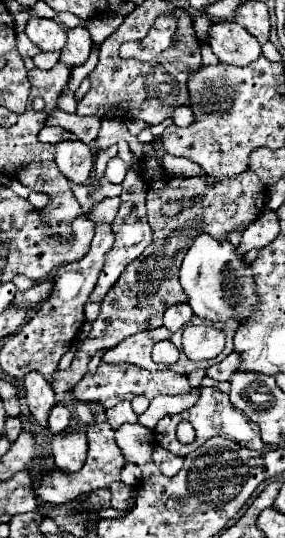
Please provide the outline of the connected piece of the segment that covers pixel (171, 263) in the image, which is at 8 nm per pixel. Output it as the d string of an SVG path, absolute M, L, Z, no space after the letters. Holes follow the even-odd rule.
M253 170L243 172L237 178L229 180L219 180L215 186L207 186L203 176L195 178L179 178L179 176L163 176L157 180L157 184L151 184L147 188L147 218L151 224L153 232L153 242L145 248L145 252L133 260L121 274L121 278L115 282L115 286L107 292L103 304L101 304L101 314L93 322L93 328L87 336L87 340L79 346L75 352L75 358L67 370L55 370L53 374L53 390L55 390L55 404L65 398L67 392L81 380L81 376L87 372L87 364L93 358L97 350L105 350L109 346L119 344L121 340L129 338L131 334L137 334L141 330L151 330L161 326L163 312L177 304L185 302L187 296L179 284L179 266L189 250L191 242L195 240L197 234L211 234L217 240L227 240L227 234L231 230L243 228L249 222L253 222L259 212L261 204L265 204L265 194L267 188L261 184L259 176ZM191 196L201 196L201 202L195 202L191 206L185 206L177 216L165 218L161 214L161 206L171 200L181 200L181 198L191 198Z

